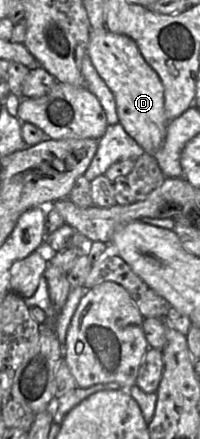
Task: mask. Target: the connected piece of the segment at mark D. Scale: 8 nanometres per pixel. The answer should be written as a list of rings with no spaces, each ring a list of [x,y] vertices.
[[[107,28],[91,30],[87,54],[98,74],[114,95],[120,124],[146,153],[155,155],[164,143],[169,123],[164,108],[164,87],[158,74],[146,62],[132,38],[110,32]]]

